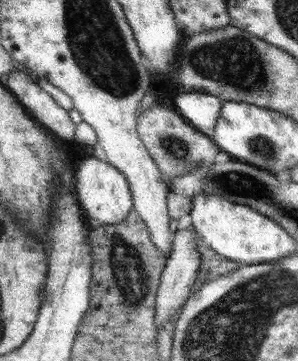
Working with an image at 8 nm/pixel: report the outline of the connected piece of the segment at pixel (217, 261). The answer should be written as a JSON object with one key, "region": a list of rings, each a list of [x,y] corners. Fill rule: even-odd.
{"region":[[[198,235],[195,236],[195,240],[197,240],[197,251],[201,253],[201,266],[199,266],[199,274],[197,274],[197,284],[207,284],[221,275],[233,273],[240,266],[209,248],[209,245]]]}

